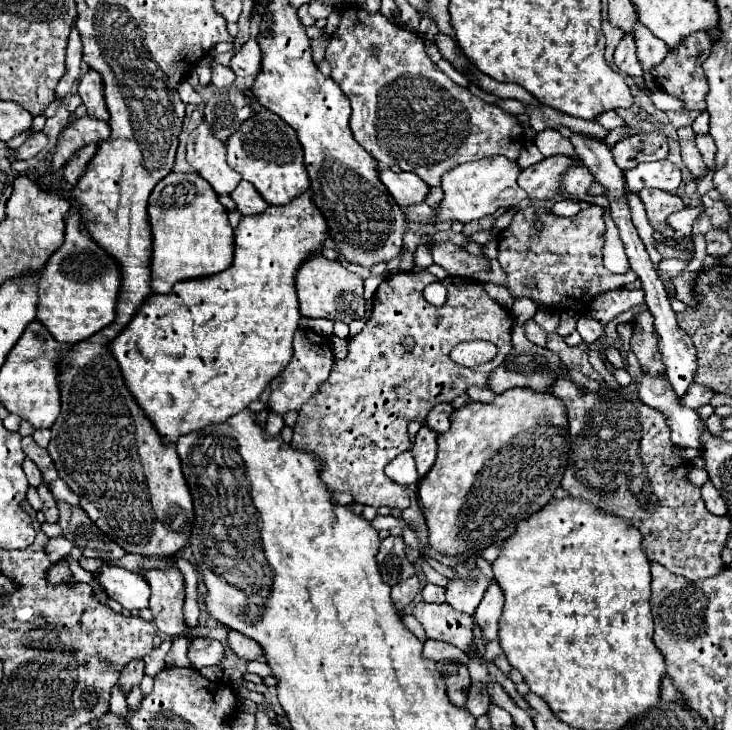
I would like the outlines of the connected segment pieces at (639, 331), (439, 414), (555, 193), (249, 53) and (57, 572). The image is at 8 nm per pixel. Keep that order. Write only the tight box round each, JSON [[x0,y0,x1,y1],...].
[[631,311,663,375],[425,403,453,433],[517,155,577,201],[229,13,261,77],[47,559,71,583]]

